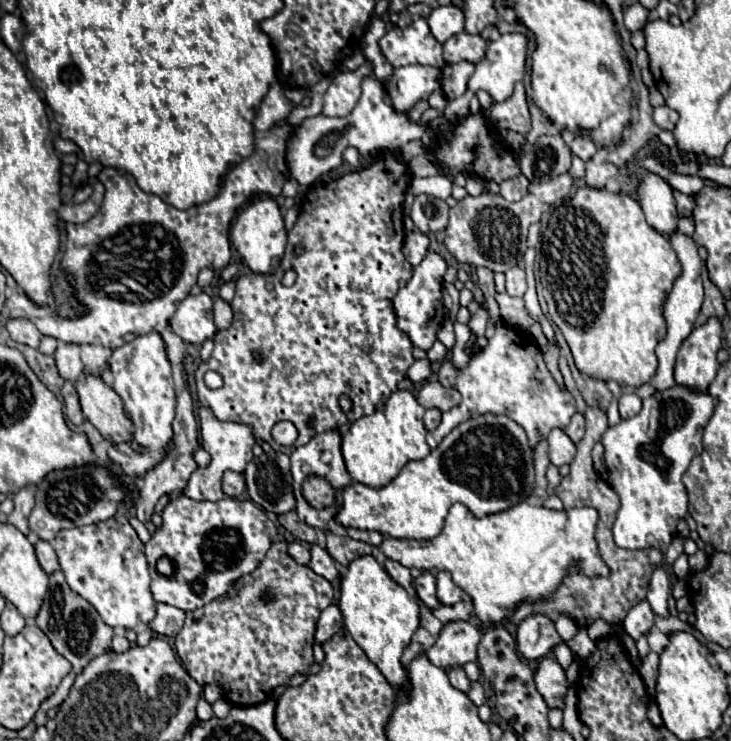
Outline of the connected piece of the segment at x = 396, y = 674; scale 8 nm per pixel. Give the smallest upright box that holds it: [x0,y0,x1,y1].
[338,556,420,692]

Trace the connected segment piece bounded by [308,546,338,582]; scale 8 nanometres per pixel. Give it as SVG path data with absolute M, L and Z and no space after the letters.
M314 546L312 548L312 560L310 560L310 564L308 564L316 574L320 574L320 576L324 576L326 580L334 580L334 578L338 578L338 568L336 568L336 560L332 560L332 556L326 552L326 550L322 550L322 548L318 548L318 546Z

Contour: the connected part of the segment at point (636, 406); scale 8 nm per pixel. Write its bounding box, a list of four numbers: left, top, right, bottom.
[618,392,642,418]

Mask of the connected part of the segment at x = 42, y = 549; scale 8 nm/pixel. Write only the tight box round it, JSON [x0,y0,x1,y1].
[36,540,60,574]

